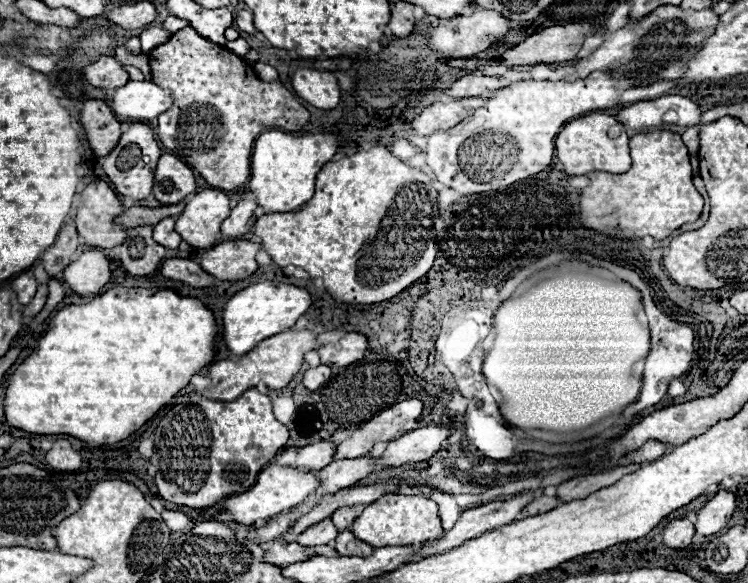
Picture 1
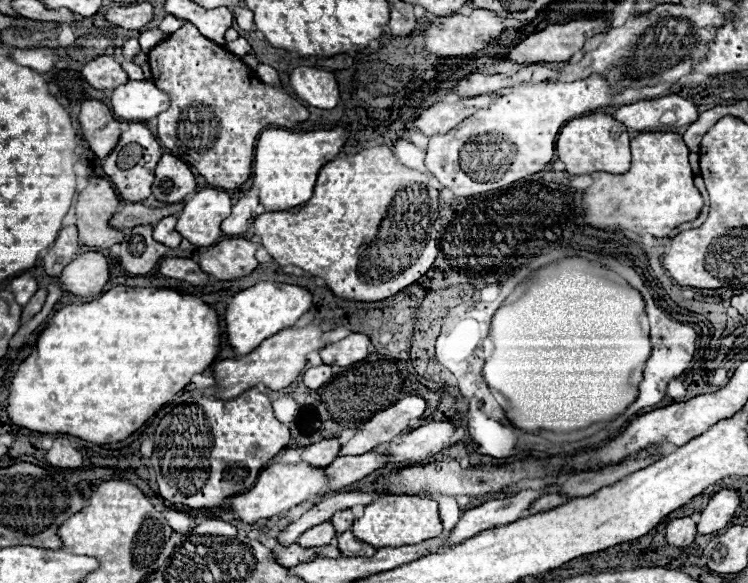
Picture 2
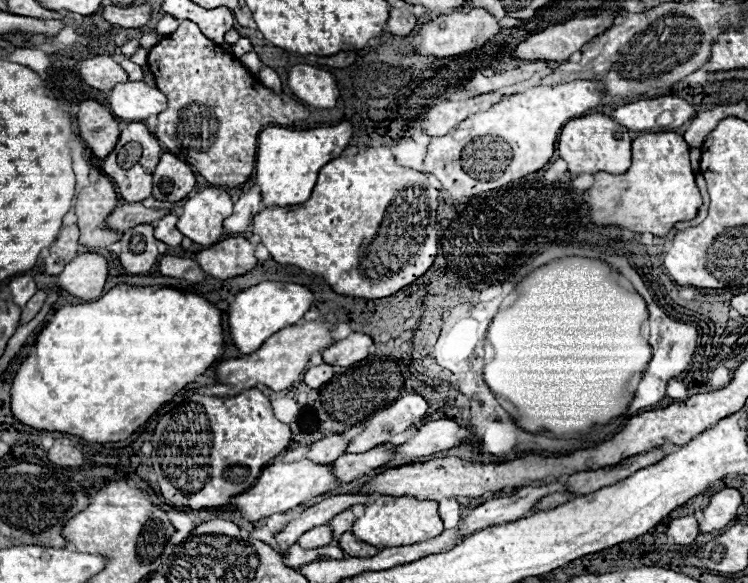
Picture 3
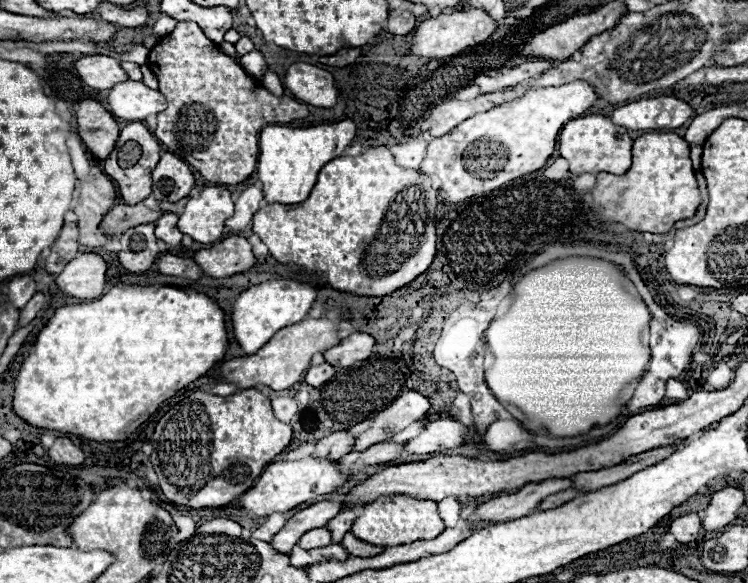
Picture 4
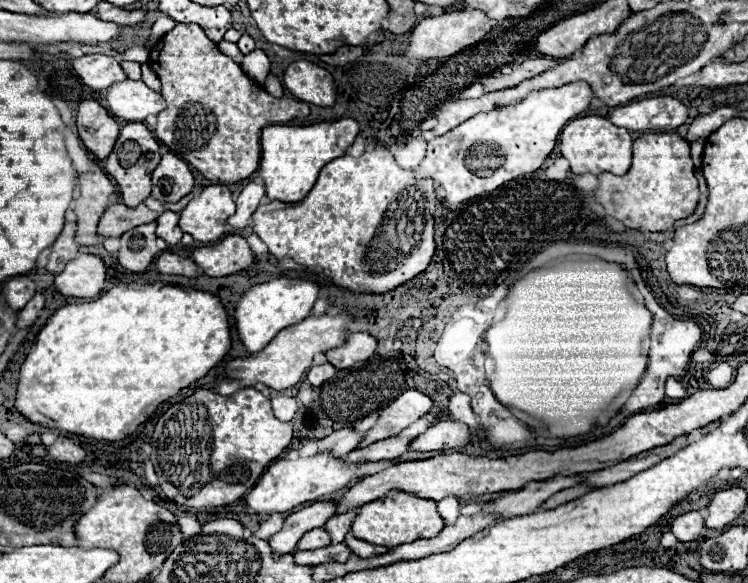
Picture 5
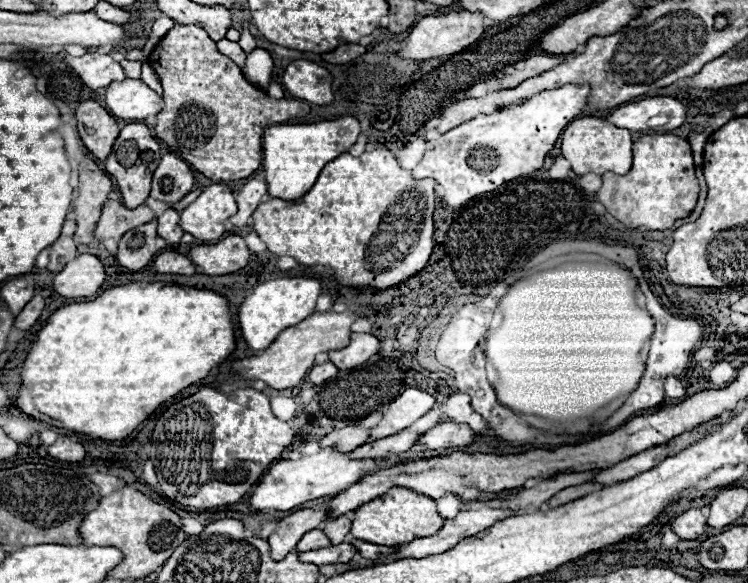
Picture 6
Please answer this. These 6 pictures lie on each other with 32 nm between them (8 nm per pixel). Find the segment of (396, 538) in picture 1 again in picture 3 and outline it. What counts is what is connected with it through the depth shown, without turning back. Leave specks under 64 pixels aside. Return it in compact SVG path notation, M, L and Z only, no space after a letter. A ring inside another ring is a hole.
M380 496L376 502L364 508L364 516L354 522L354 536L362 542L368 542L378 548L396 546L396 544L414 544L440 536L444 524L438 516L438 502L418 500L412 496Z

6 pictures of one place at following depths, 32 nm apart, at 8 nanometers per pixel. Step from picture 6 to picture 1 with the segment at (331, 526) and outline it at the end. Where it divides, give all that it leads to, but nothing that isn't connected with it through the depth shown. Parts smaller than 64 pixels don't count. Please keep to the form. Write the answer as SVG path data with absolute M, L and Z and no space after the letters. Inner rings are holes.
M338 508L334 514L332 514L332 522L336 524L338 532L344 532L352 526L352 522L356 520L356 514L354 514L354 508Z

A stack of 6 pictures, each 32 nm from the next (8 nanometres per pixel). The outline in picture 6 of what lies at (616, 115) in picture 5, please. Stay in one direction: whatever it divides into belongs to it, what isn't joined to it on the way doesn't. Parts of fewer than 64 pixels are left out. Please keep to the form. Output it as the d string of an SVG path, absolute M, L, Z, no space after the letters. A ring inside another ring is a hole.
M654 96L640 102L622 104L606 120L630 132L670 132L684 124L686 106L670 96Z

